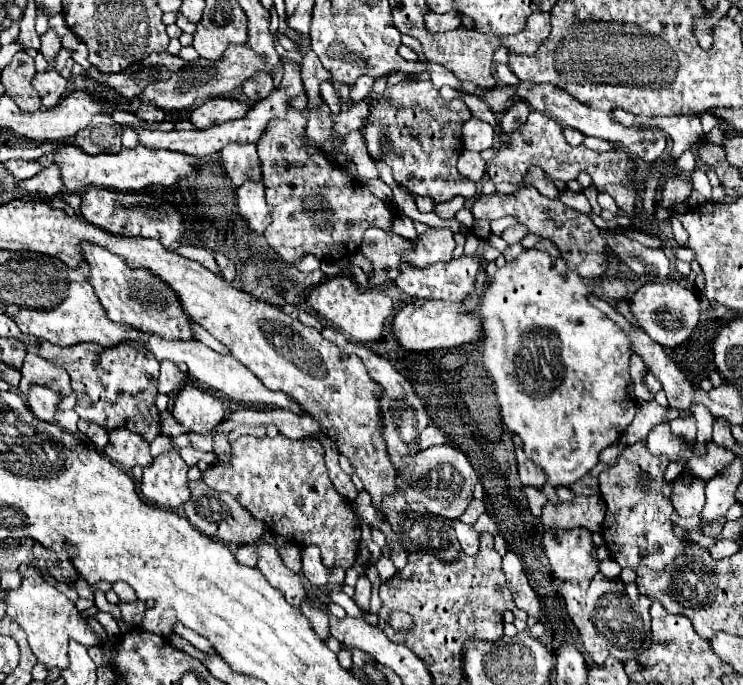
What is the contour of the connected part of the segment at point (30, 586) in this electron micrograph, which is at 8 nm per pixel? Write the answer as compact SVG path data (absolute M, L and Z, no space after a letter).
M21 565L19 573L23 577L23 583L19 589L7 591L3 597L3 603L7 605L7 617L19 623L19 627L27 633L29 647L33 655L37 657L39 663L45 665L45 669L65 669L69 659L67 659L67 641L75 639L83 643L85 647L99 645L99 637L89 629L87 621L77 613L75 603L71 603L63 593L59 593L53 585L49 585L43 575L35 567Z

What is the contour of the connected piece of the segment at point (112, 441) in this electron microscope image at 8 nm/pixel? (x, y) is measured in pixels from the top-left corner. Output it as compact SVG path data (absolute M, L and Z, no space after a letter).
M125 427L113 429L109 433L109 445L103 449L103 453L113 463L125 469L131 469L135 465L149 467L149 463L153 461L149 453L149 443L139 433L133 433Z

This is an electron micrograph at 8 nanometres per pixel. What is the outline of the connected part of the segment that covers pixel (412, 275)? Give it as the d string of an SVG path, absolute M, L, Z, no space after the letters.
M463 255L459 259L451 259L449 263L435 263L431 267L419 269L413 265L399 267L399 277L395 279L395 285L405 291L411 297L419 299L441 299L441 301L463 301L471 291L475 283L475 275L481 269L483 261L481 255Z

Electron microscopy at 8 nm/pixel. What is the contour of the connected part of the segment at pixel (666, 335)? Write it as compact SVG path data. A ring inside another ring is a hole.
M645 283L629 299L631 315L637 319L639 327L659 345L673 349L681 345L699 321L699 303L691 289L681 287L679 283Z

